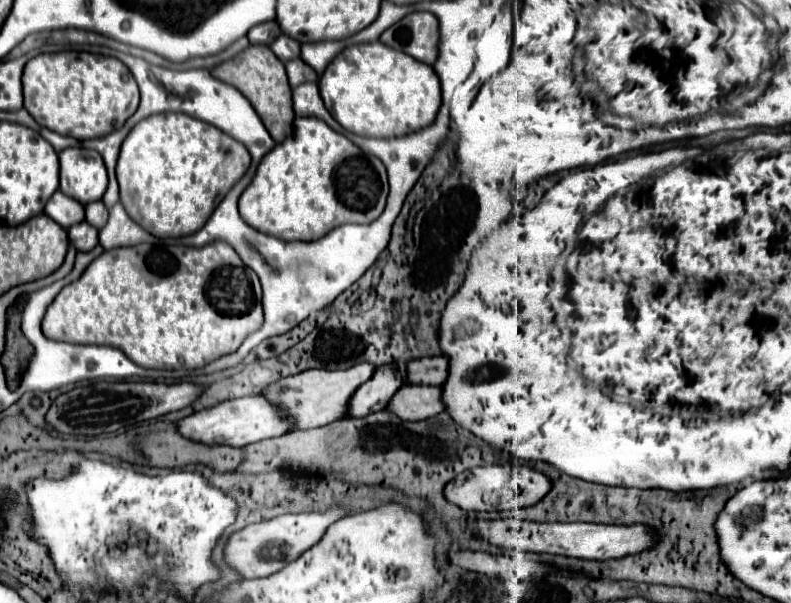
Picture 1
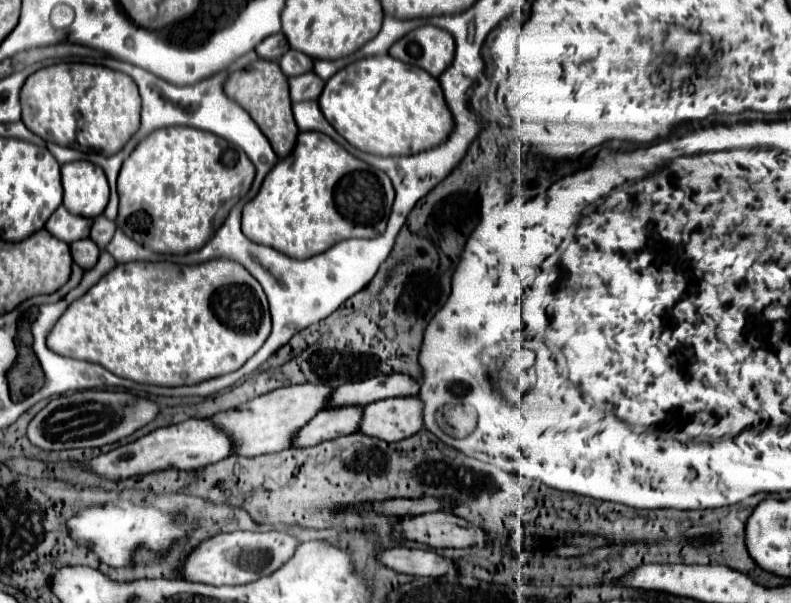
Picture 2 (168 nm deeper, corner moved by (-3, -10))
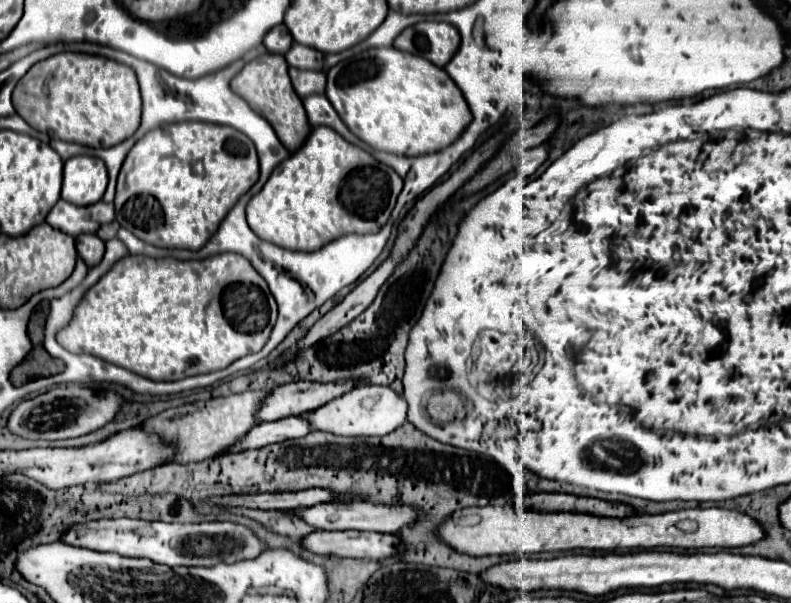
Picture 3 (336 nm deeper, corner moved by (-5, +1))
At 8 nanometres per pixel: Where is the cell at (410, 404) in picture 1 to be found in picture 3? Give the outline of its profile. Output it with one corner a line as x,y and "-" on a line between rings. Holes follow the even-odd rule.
358,386
354,392
346,392
346,396
338,396
338,400
330,400
330,404
304,416
314,424
314,430
336,436
386,436
406,422
406,410
406,400
394,390
386,386

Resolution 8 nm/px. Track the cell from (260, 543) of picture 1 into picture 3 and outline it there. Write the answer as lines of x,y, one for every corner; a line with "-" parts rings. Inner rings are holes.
102,518
74,524
66,530
62,542
82,546
98,552
118,552
130,558
148,558
166,566
216,566
220,562
232,564
254,558
264,550
264,544
246,526
232,522
200,522
200,524
166,524
160,520
132,520
132,518

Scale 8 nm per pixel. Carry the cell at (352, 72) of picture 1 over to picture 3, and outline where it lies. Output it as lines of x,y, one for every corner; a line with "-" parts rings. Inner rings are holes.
370,48
350,60
332,66
328,72
326,96
342,122
374,150
396,156
420,156
446,148
470,124
470,108
460,88
444,68
410,52

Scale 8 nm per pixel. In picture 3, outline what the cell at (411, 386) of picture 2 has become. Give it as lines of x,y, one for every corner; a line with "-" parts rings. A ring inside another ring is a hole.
290,382
274,388
258,412
258,422
272,422
286,416
300,416
304,412
316,410
322,404
330,402
336,396
352,390
356,384
336,382
336,384
318,384
318,382

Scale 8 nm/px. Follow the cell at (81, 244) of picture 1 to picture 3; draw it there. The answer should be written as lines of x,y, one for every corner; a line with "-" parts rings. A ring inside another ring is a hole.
80,234
76,238
76,250
86,266
92,268
94,264
100,264
104,256
104,242
96,234

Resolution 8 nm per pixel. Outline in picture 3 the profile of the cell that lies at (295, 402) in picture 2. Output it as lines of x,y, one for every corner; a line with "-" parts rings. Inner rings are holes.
268,390
260,392
242,392
242,394
232,394
226,398
212,398
206,402
194,402
194,404
184,404
178,408
168,408
156,416
150,416
136,428
150,428
150,432
158,432
164,440
178,440
178,460
170,460
172,464
188,464
188,462
198,462
206,460
212,456
218,456
224,452
228,446
232,446
238,438
242,438
252,426
256,426
254,420
254,410
260,408
262,398
268,394

